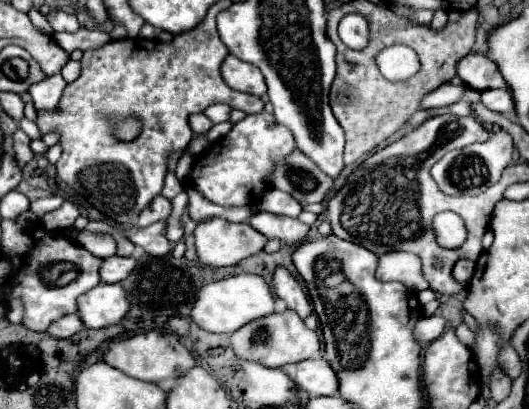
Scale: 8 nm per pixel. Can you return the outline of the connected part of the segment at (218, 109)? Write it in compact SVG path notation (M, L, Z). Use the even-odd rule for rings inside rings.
M214 104L214 106L210 106L210 108L204 110L204 114L206 114L214 124L226 122L226 120L230 118L230 112L232 112L232 108L230 108L228 104Z

